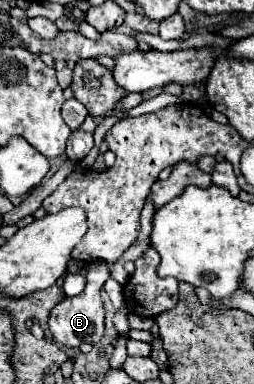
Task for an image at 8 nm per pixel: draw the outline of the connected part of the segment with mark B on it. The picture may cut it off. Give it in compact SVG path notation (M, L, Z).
M91 261L89 263L89 273L87 273L87 287L81 295L77 297L65 297L61 303L57 303L51 309L49 315L49 331L53 335L53 341L61 343L63 347L79 347L81 343L97 343L103 337L103 319L105 319L105 309L103 301L99 297L99 291L103 283L109 277L109 267L105 261Z

